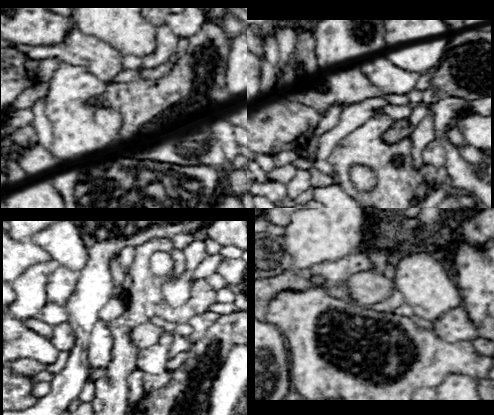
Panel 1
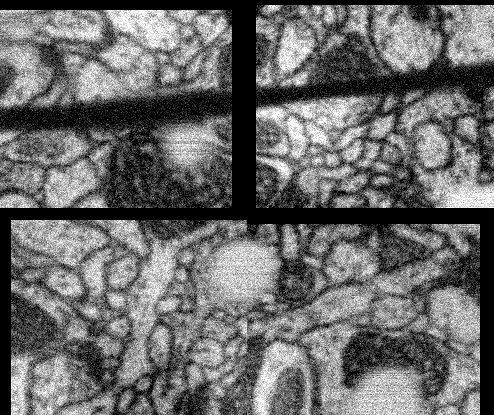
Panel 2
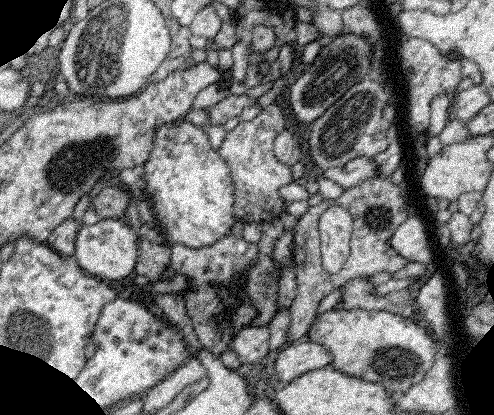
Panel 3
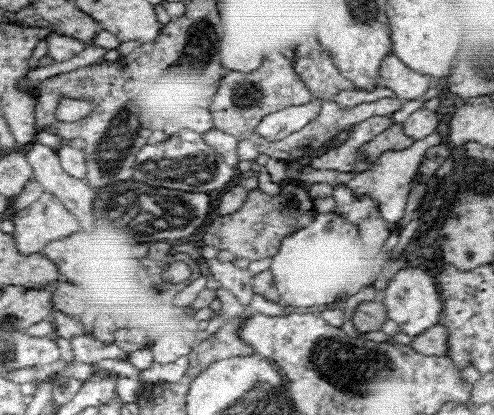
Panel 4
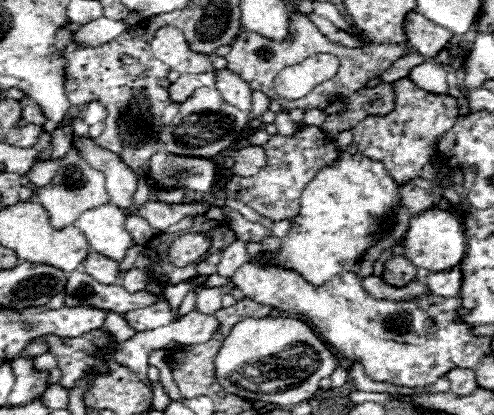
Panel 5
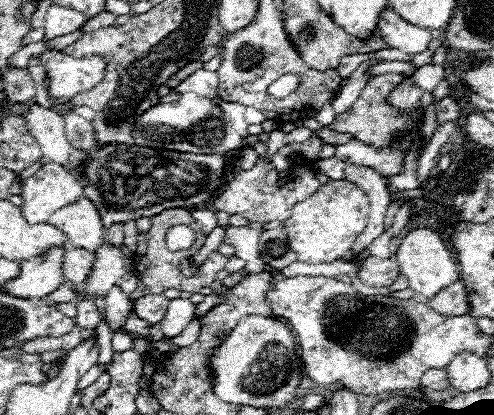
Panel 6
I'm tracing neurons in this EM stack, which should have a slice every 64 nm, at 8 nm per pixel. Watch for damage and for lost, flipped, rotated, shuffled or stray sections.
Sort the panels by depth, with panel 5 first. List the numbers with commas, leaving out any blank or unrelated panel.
5, 3, 4, 6, 1, 2

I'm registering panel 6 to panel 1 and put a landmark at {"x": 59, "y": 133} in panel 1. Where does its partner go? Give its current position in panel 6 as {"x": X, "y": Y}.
{"x": 54, "y": 78}

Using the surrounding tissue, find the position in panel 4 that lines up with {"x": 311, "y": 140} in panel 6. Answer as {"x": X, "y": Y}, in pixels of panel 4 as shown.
{"x": 306, "y": 179}

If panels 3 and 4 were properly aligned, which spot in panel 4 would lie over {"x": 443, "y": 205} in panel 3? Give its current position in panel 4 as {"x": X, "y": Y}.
{"x": 167, "y": 14}

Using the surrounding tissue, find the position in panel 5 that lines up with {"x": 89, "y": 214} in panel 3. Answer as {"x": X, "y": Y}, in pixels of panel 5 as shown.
{"x": 419, "y": 278}

